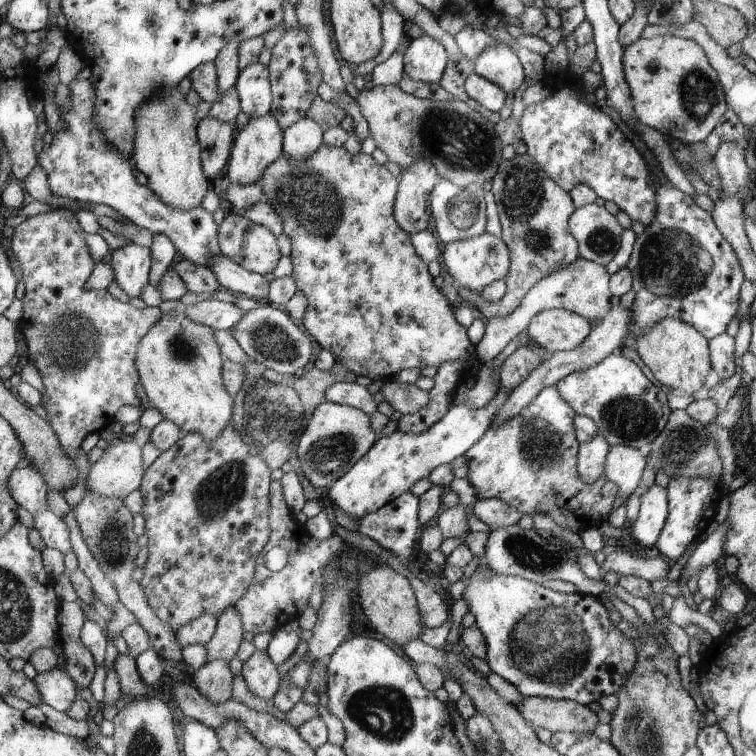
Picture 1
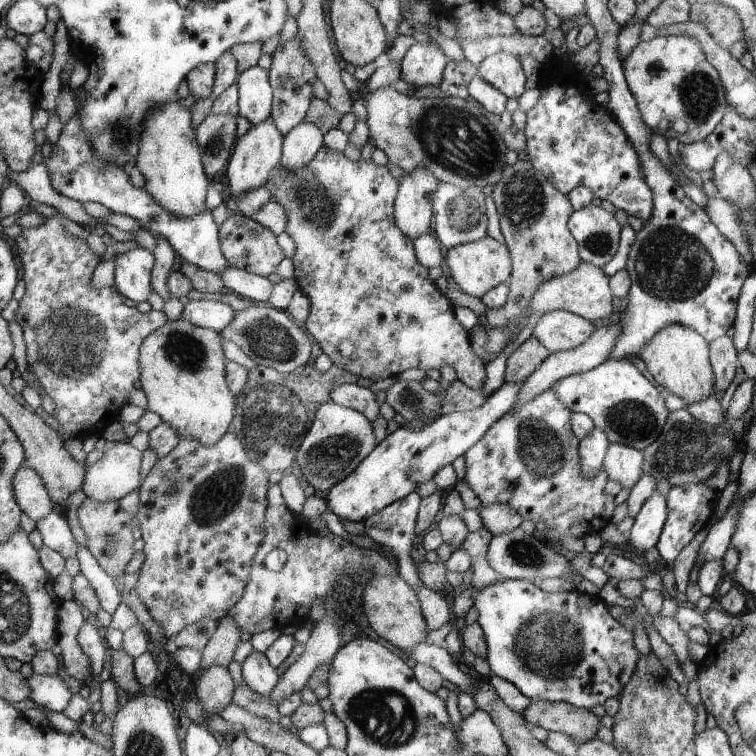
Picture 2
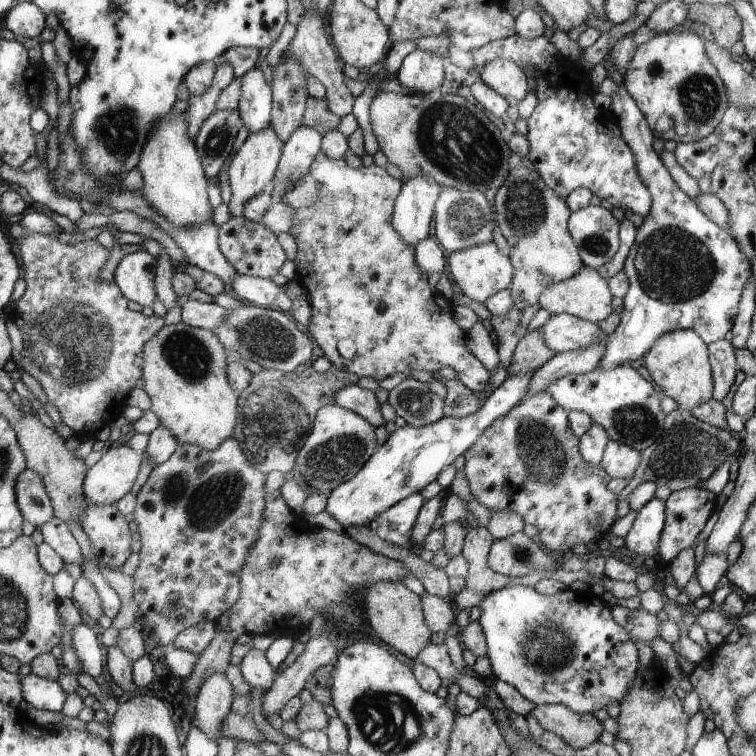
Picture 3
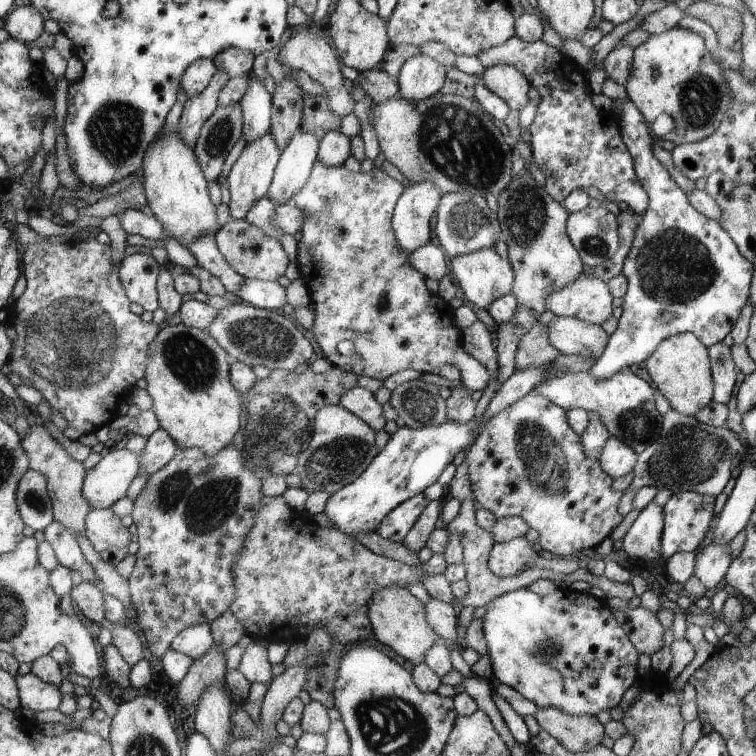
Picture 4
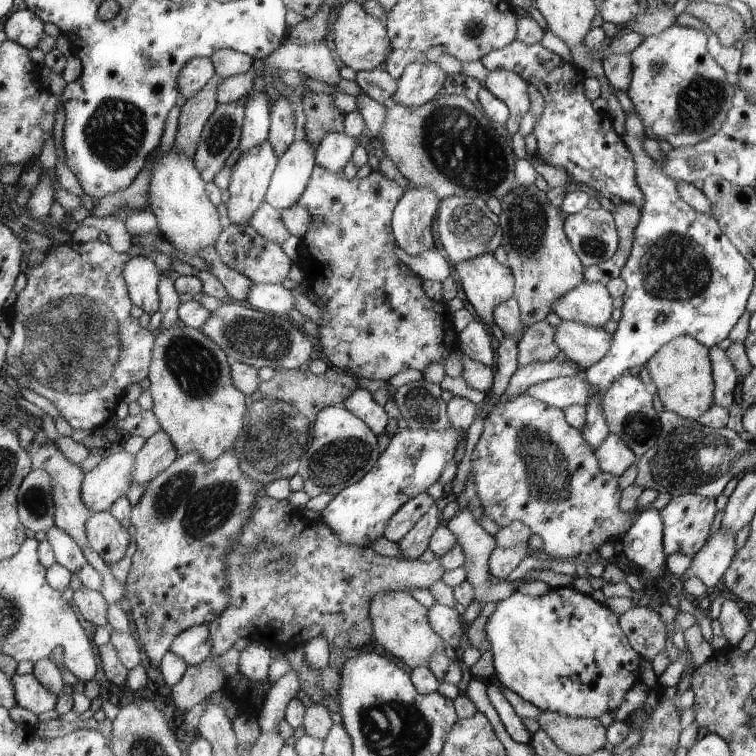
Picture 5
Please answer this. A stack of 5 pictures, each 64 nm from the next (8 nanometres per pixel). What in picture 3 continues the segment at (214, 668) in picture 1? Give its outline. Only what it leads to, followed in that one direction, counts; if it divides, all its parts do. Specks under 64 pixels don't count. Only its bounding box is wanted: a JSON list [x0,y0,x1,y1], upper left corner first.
[192,673,233,744]

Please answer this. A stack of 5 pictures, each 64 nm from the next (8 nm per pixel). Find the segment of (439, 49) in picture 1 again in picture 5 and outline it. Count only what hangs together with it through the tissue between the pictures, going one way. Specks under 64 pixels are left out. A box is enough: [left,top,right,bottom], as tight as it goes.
[389,60,447,109]

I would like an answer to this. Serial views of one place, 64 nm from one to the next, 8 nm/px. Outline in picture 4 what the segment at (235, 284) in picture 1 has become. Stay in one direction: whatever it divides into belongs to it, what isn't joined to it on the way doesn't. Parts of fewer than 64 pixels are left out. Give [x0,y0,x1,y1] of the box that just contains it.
[236,279,288,312]

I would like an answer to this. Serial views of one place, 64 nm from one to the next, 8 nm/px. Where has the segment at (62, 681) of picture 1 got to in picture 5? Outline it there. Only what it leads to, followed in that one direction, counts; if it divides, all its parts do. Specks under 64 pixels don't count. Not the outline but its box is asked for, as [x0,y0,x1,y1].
[11,673,59,717]

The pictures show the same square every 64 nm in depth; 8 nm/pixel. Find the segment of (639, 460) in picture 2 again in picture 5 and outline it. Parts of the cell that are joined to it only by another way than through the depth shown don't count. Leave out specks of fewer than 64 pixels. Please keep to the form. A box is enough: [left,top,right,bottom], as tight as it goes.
[594,434,637,476]

